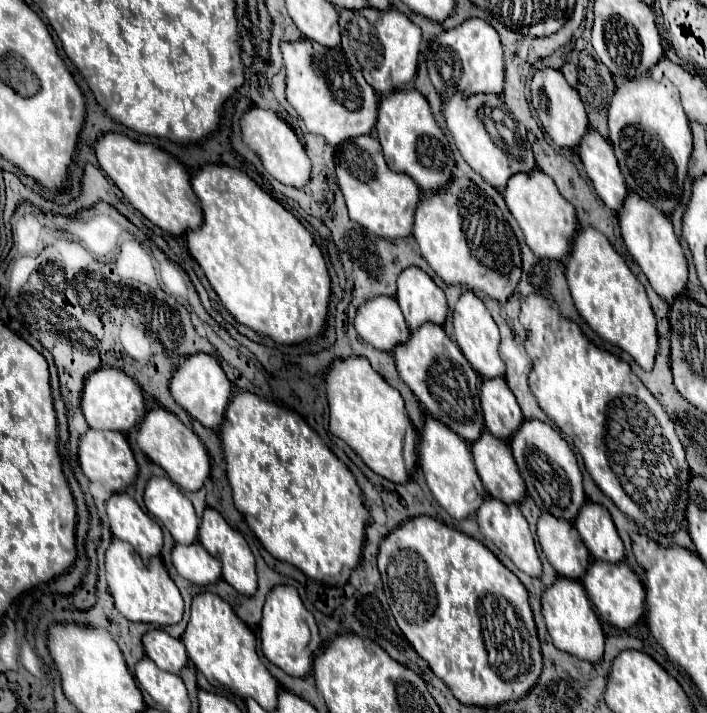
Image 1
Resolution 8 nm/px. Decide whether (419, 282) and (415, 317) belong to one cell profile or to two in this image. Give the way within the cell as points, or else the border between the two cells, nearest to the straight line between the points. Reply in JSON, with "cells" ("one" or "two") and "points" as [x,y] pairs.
{"cells":"one","points":[[416,300]]}

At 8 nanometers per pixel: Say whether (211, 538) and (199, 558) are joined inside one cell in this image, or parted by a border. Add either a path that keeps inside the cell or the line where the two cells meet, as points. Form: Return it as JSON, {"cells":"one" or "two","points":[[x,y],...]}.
{"cells":"two","points":[[197,542],[201,542],[202,546],[206,548],[206,550],[210,554],[213,554],[214,556],[217,556],[220,559],[221,579]]}

